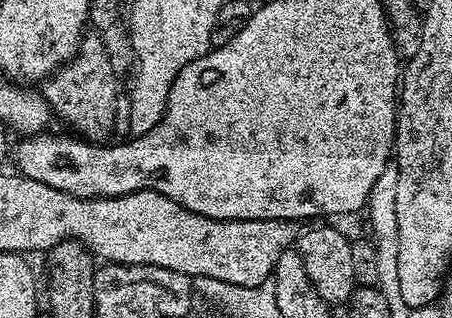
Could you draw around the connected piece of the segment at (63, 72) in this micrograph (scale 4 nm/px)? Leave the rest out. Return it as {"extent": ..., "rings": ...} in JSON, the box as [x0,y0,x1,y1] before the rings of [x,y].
{"extent":[43,36,117,143],"rings":[[[82,36],[77,54],[57,72],[45,78],[43,96],[52,116],[62,117],[77,137],[94,143],[105,143],[117,121],[117,73],[105,45],[97,37]]]}

